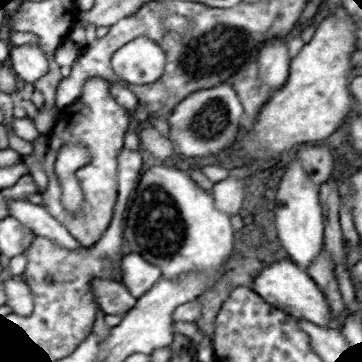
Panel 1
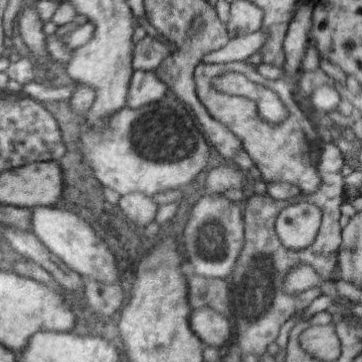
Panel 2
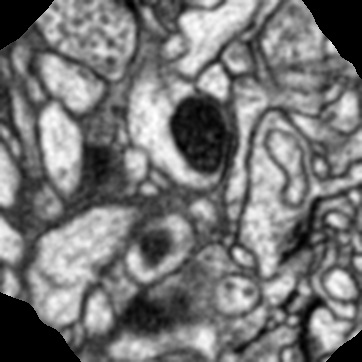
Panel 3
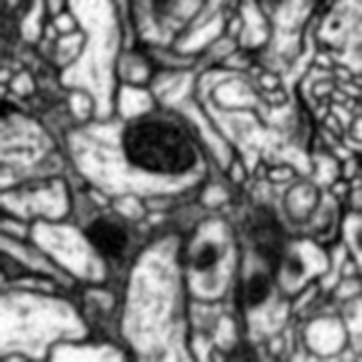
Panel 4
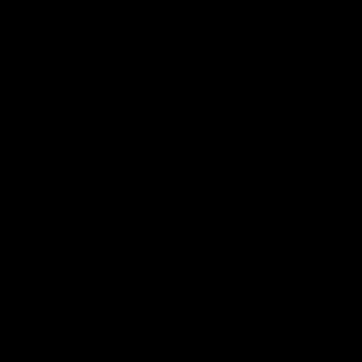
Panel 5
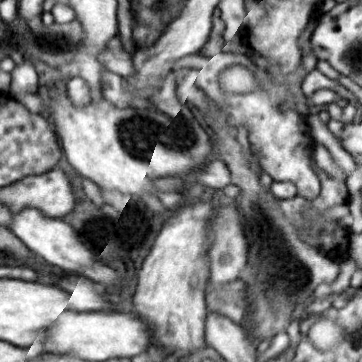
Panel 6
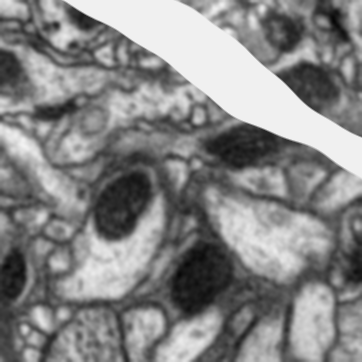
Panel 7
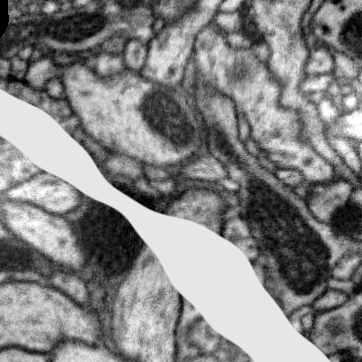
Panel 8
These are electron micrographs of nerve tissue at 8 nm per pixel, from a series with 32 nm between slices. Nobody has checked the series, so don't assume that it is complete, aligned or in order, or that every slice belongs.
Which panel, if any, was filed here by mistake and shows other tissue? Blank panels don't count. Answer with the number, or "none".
none

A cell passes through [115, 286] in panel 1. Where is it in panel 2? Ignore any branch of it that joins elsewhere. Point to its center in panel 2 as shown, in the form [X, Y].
[148, 54]

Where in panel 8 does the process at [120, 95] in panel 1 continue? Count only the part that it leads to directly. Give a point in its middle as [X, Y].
[292, 178]

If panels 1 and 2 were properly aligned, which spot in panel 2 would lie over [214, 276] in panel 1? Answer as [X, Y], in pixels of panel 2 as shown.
[88, 145]

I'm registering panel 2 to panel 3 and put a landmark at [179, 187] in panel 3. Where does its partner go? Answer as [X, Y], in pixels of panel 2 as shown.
[184, 184]

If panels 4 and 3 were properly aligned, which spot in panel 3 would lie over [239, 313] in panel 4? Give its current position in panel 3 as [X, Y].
[124, 323]

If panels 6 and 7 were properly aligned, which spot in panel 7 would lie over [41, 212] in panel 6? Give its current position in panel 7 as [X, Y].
[160, 343]

